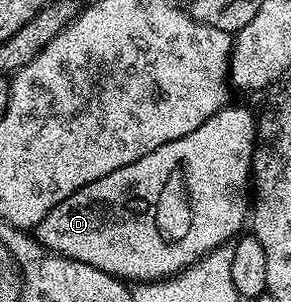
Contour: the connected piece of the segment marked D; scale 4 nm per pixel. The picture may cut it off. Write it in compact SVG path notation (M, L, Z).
M228 104L220 112L216 112L208 120L204 120L204 124L200 124L200 128L196 128L196 132L188 132L188 136L180 136L180 140L172 140L168 144L160 144L160 148L156 148L156 152L148 152L148 156L140 156L140 160L132 160L132 164L124 164L124 168L116 168L116 172L108 172L108 176L100 176L100 180L92 180L92 184L84 184L84 188L80 188L76 192L72 192L72 196L68 196L68 200L60 200L60 204L56 204L56 208L52 208L48 212L48 216L44 216L44 220L40 220L38 226L33 227L33 237L37 238L38 242L51 254L59 254L65 258L71 258L76 260L80 264L88 264L92 268L100 268L100 272L108 272L114 275L116 278L121 278L130 284L137 284L139 282L157 282L160 278L169 278L175 274L186 270L188 267L193 266L198 259L203 258L206 254L211 254L218 246L227 245L239 233L238 229L242 225L247 225L248 211L252 206L252 175L250 173L250 165L254 159L254 132L256 129L256 114L252 109L249 110L246 106L234 106L234 104Z

